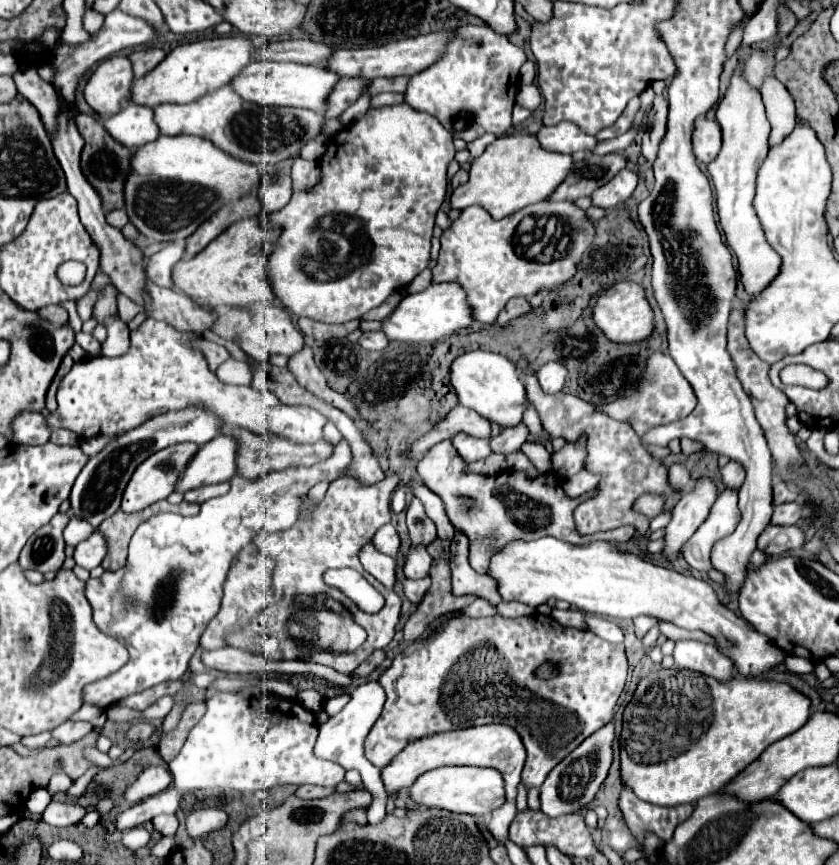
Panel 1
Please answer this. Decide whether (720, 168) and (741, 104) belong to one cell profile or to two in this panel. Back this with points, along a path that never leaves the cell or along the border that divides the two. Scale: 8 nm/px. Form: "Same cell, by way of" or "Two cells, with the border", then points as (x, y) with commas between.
Same cell, by way of (727, 158)

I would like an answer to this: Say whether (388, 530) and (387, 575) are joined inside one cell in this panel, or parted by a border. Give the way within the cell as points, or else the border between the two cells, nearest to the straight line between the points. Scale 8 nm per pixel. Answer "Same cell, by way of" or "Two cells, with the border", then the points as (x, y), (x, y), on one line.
Two cells, with the border (370, 543), (374, 547), (374, 550), (380, 551), (382, 554), (398, 558)

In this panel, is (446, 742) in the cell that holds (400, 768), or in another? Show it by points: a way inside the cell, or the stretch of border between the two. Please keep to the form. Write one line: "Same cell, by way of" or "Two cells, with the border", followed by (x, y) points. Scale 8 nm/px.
Same cell, by way of (424, 756)

